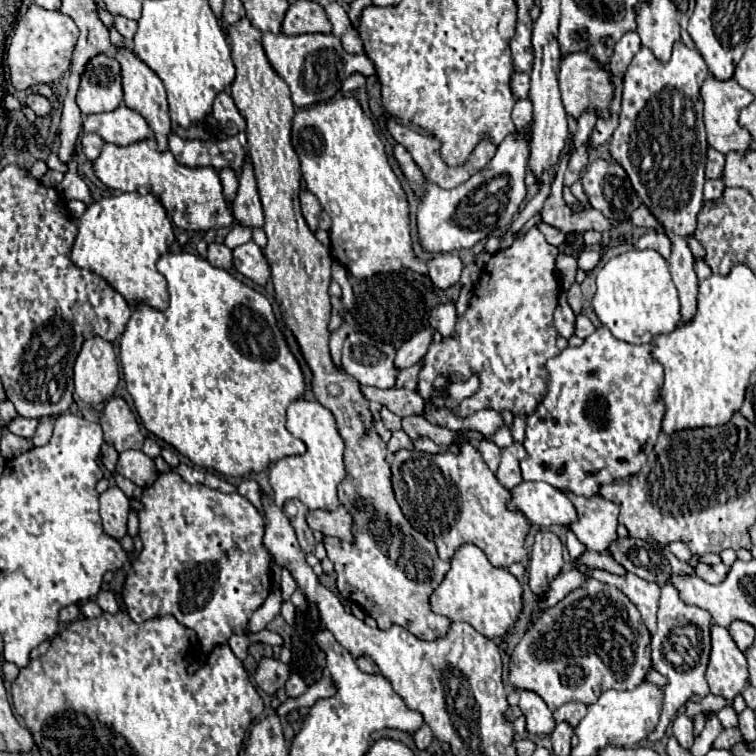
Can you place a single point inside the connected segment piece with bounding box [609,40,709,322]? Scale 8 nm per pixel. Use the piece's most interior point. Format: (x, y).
(660, 143)

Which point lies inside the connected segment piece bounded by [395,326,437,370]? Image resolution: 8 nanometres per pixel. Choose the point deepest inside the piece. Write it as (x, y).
(414, 349)

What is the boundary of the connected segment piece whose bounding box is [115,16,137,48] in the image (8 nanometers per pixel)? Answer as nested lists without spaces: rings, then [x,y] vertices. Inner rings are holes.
[[[115,16],[115,28],[119,30],[119,34],[125,38],[125,44],[131,48],[131,42],[133,42],[133,34],[137,30],[137,22],[129,20],[129,18],[123,18],[123,16]]]

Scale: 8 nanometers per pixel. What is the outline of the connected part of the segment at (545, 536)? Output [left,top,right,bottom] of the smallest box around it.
[529,532,563,594]

